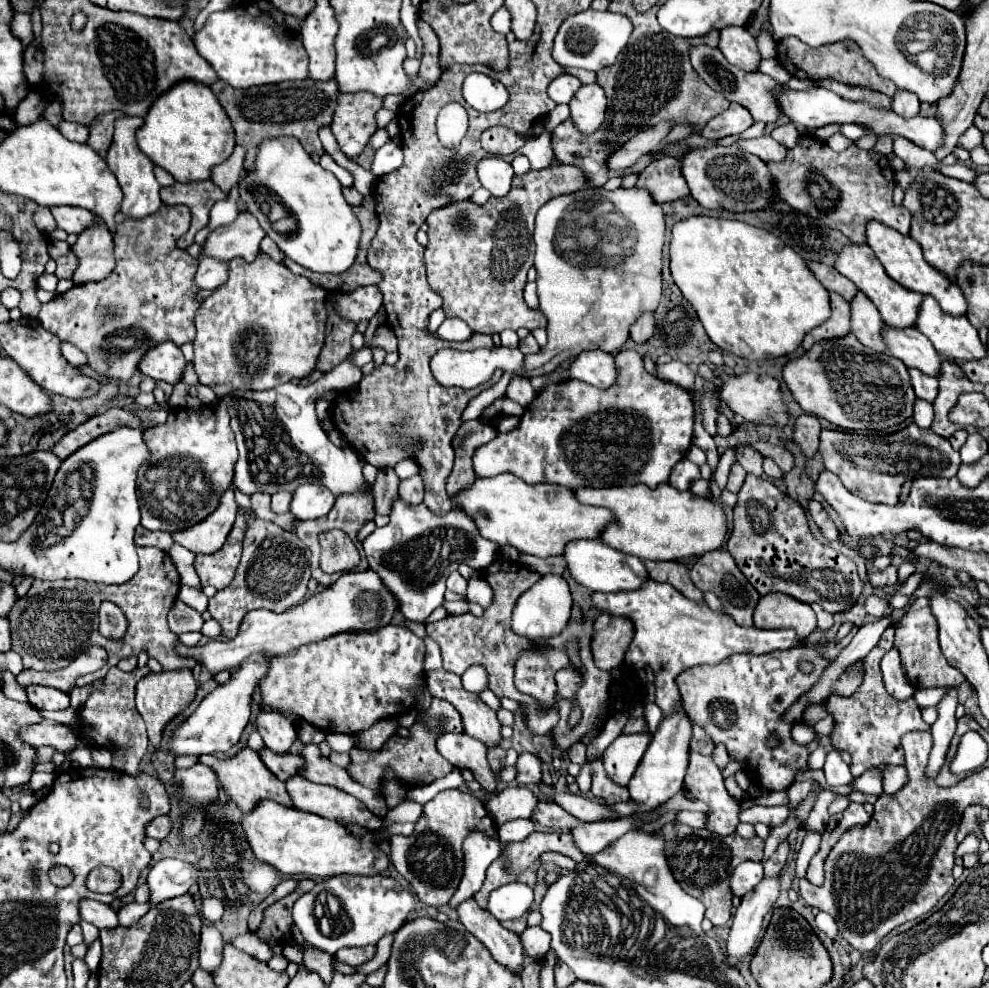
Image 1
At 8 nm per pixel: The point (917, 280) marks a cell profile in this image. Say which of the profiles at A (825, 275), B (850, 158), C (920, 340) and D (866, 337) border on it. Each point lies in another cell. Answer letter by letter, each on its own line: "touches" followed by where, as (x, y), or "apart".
A: apart
B: touches (882, 224)
C: apart
D: apart

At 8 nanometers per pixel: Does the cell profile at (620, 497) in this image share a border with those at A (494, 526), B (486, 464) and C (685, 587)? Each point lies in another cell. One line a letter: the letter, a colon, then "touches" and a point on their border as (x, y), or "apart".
A: touches (596, 506)
B: touches (621, 486)
C: touches (661, 560)

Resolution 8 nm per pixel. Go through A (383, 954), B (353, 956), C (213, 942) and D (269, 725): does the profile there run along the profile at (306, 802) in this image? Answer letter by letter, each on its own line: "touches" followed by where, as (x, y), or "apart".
A: apart
B: apart
C: apart
D: apart

